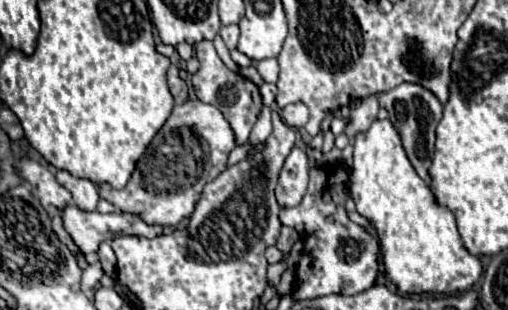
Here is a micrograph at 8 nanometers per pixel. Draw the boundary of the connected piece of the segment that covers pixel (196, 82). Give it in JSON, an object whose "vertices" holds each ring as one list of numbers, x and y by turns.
{"vertices":[[200,41,196,45,196,57,200,61,200,69,192,75,192,85,194,85,196,97,202,103,216,105,220,109,220,113,226,117,226,121,230,123,230,127,236,135,236,143,246,143,248,135,250,135,250,131,258,119,258,113,262,109,262,97,260,97,258,87,250,79,242,77,240,73,230,71,222,63,222,59,218,57,212,41]]}

